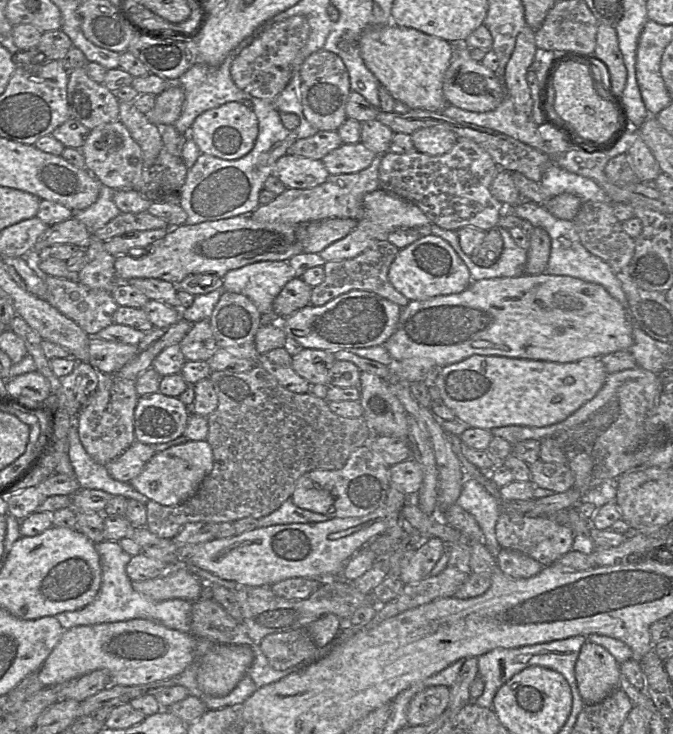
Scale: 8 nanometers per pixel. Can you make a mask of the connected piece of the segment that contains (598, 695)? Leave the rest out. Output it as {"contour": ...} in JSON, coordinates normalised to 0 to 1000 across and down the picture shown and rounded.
{"contour":[[[871,873],[854,906],[854,921],[862,947],[869,960],[896,955],[920,936],[921,911],[915,898],[895,880]]]}

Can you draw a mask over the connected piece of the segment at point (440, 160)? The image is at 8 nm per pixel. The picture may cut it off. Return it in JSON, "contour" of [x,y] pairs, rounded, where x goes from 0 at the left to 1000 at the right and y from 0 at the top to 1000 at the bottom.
{"contour":[[[679,188],[672,203],[654,213],[574,207],[563,226],[563,256],[614,277],[657,312],[679,315],[695,308],[725,315],[738,309],[752,282],[728,262],[740,232],[728,210],[703,191]]]}

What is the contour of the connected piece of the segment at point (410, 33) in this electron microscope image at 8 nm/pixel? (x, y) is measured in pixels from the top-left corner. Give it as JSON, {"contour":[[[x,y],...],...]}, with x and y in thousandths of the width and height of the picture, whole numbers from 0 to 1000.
{"contour":[[[579,31],[545,38],[532,61],[544,91],[587,138],[600,140],[611,150],[640,153],[657,153],[666,143],[658,128],[658,108],[673,79],[673,60],[614,38]]]}

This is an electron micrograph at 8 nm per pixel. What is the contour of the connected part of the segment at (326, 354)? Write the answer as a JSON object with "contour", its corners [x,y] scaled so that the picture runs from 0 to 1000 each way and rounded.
{"contour":[[[450,474],[434,485],[432,497],[437,505],[461,523],[489,525],[490,503],[498,492],[496,480]]]}

